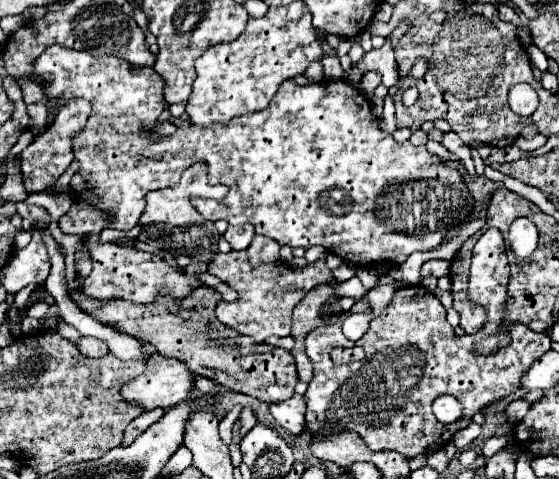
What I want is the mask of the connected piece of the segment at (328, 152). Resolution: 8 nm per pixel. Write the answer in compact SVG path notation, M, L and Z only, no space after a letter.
M51 45L35 61L35 71L47 81L43 91L49 101L65 103L73 97L83 97L93 107L87 127L73 139L73 153L81 169L73 175L69 187L73 197L107 213L113 229L127 231L135 227L145 209L145 195L153 189L177 185L181 173L195 161L209 167L209 185L229 187L229 195L221 201L191 199L205 219L225 219L229 225L253 223L259 235L271 237L279 245L303 249L321 245L353 267L401 265L413 251L439 247L447 231L463 223L473 211L473 197L459 171L443 163L437 155L431 155L425 147L413 147L409 141L395 143L389 133L379 129L371 101L343 79L305 87L287 79L263 111L235 117L227 125L191 125L189 129L177 129L175 135L153 141L157 133L143 127L157 125L165 104L165 83L155 69L135 71L127 61L113 55L97 59L87 51Z

